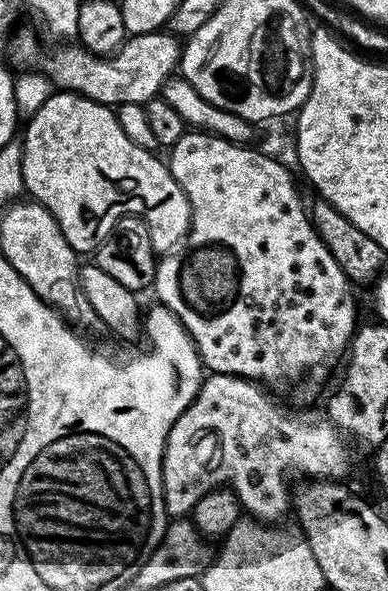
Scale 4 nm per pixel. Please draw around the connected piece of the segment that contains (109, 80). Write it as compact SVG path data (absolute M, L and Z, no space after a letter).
M168 31L129 35L112 55L96 55L80 45L57 47L39 64L54 88L86 95L96 103L146 103L158 98L166 80L180 64L183 50L180 40Z

